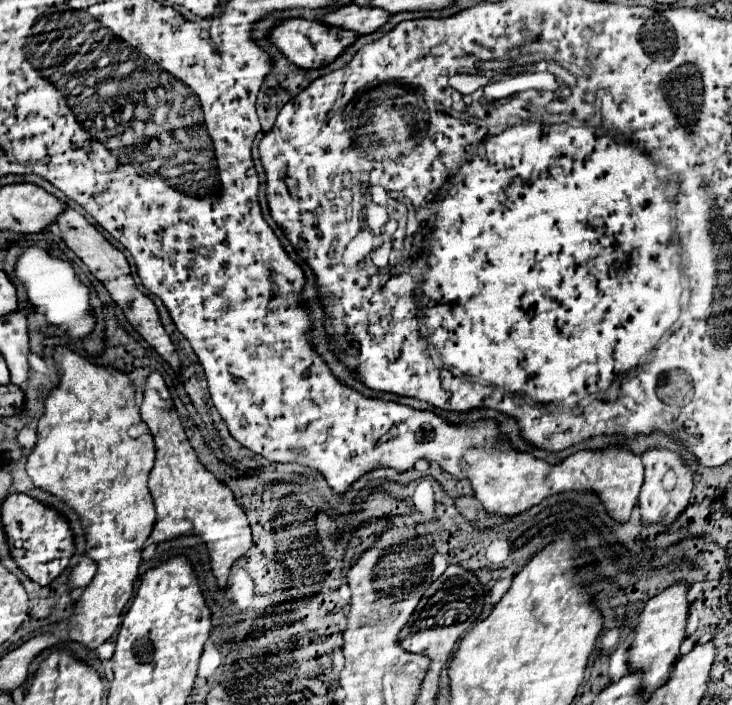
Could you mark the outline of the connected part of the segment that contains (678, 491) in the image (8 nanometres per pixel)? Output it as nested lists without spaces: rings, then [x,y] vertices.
[[[658,446],[642,452],[642,464],[646,468],[644,484],[642,484],[642,492],[640,492],[642,522],[646,522],[646,524],[660,522],[660,524],[668,526],[688,506],[690,492],[692,492],[692,472],[680,454],[676,454],[668,448],[658,448]]]

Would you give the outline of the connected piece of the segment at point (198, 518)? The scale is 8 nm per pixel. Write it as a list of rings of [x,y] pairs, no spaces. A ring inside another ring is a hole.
[[[156,370],[150,372],[146,378],[140,416],[150,428],[156,442],[156,464],[148,478],[148,488],[156,506],[156,524],[148,540],[164,542],[196,530],[196,534],[200,534],[208,544],[214,576],[218,580],[218,586],[224,588],[230,574],[230,566],[252,546],[252,532],[246,514],[238,506],[232,490],[224,482],[216,480],[216,476],[200,464],[182,428],[170,390],[164,384],[160,372]]]

